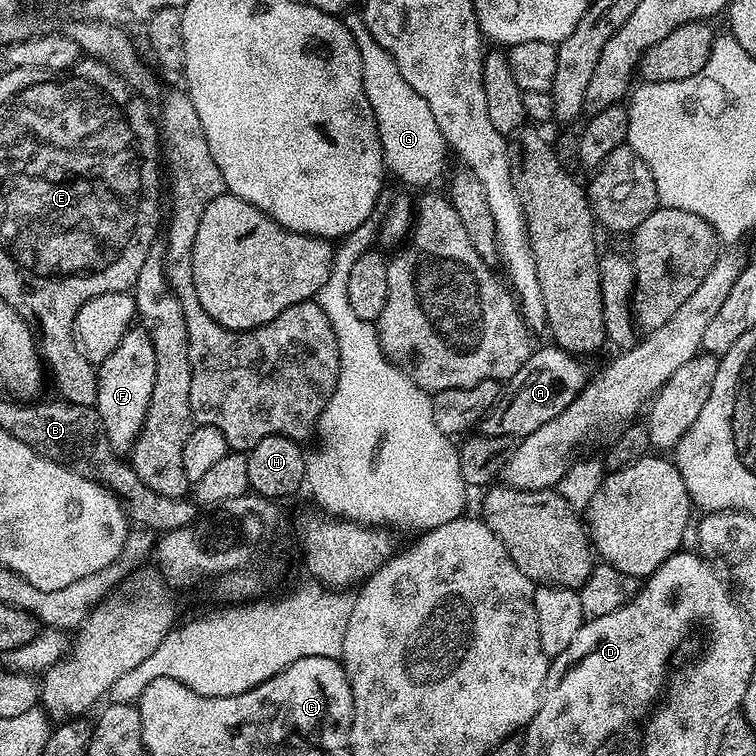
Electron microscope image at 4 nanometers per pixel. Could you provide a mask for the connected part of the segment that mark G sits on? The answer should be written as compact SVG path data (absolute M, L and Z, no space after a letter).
M348 10L343 13L342 19L345 26L350 30L350 34L354 38L354 42L358 46L358 54L362 58L362 86L366 90L366 98L370 98L370 110L374 110L374 122L378 126L378 138L382 142L382 154L384 155L384 166L389 173L392 172L401 180L404 184L413 184L414 187L423 189L425 186L423 184L428 184L431 180L436 180L440 176L440 167L444 164L444 152L446 153L446 145L442 134L438 130L438 122L434 122L434 113L430 111L430 106L426 106L426 98L422 98L422 94L418 94L418 90L414 90L414 86L410 86L410 82L406 82L406 78L402 78L402 74L399 73L398 66L394 62L394 58L382 48L378 46L378 42L374 42L374 38L370 34L370 30L366 30L364 25L363 15L359 11L352 12L353 10Z

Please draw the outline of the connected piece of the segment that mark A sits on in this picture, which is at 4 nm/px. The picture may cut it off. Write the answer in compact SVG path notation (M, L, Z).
M537 347L527 362L503 385L498 401L488 415L480 421L478 428L485 436L515 436L523 438L534 434L538 426L546 426L550 418L558 418L581 390L588 385L590 371L579 356L573 356L565 348Z

